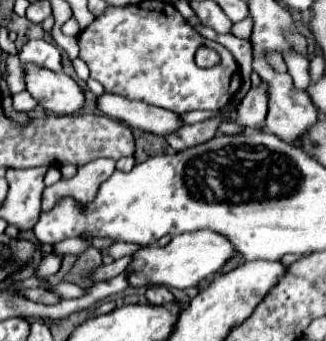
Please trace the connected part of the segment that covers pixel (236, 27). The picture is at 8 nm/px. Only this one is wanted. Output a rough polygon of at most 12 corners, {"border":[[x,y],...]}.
{"border":[[246,17],[232,25],[236,37],[248,39],[252,21]]}

